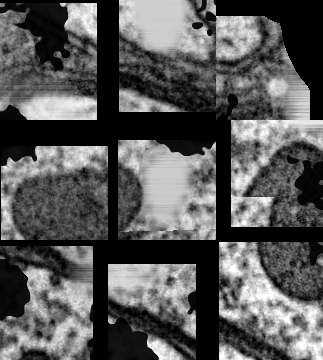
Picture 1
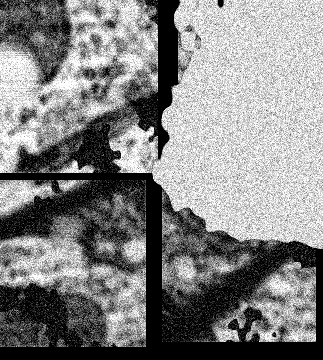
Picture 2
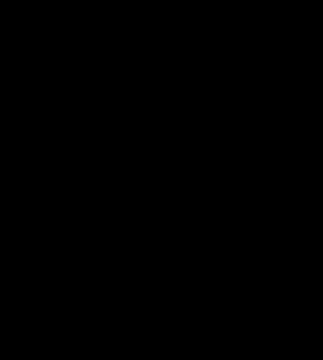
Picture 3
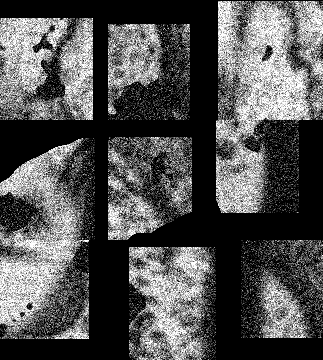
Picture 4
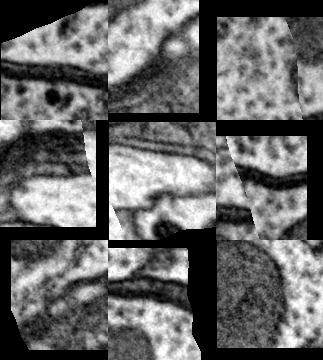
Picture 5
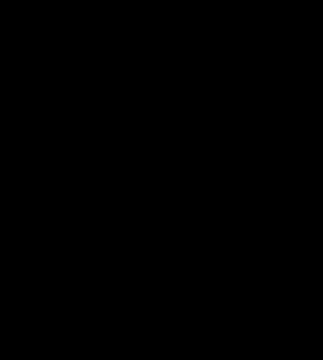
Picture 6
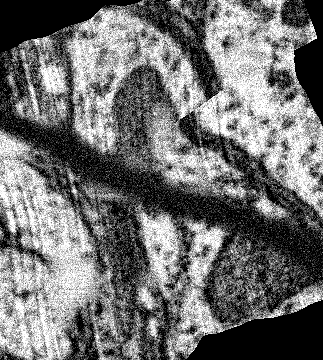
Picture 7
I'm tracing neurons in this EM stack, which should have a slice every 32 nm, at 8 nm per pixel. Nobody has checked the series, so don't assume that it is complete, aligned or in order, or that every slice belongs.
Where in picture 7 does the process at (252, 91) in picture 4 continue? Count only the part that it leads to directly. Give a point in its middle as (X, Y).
(40, 214)

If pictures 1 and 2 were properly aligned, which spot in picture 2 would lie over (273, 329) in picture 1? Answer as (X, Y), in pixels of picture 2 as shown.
(56, 122)

